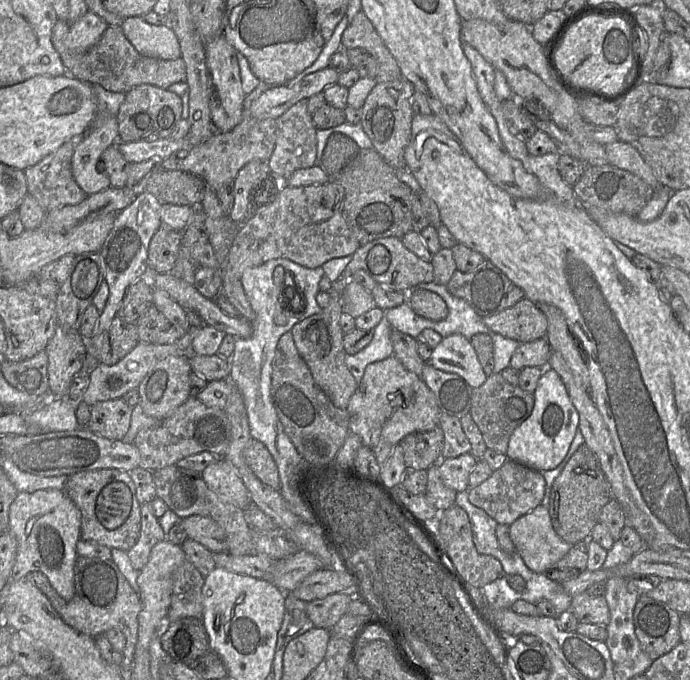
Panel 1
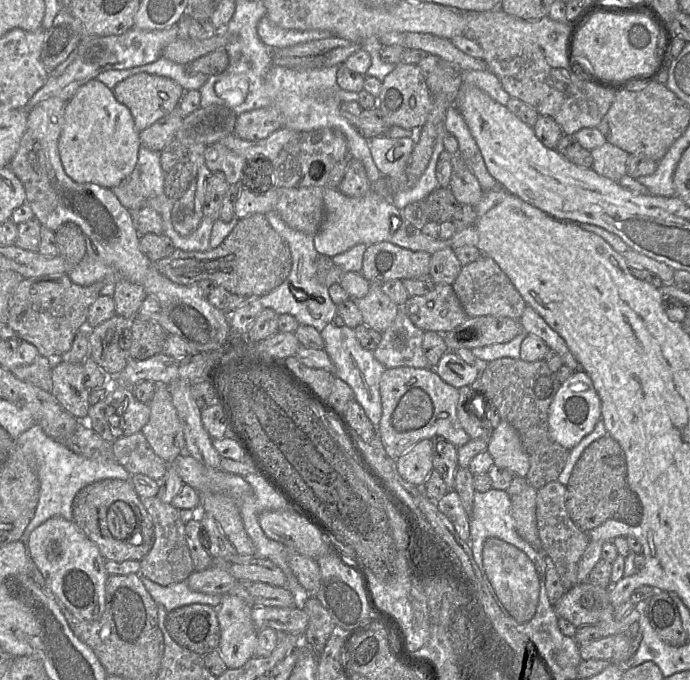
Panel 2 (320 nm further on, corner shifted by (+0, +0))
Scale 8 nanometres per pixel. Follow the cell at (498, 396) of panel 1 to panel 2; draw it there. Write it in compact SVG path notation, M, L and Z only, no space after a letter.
M504 357L488 362L479 378L467 385L477 386L478 397L482 398L482 402L488 406L493 404L501 420L508 422L518 432L529 458L530 466L526 479L528 484L536 489L557 481L570 453L570 450L550 437L548 429L548 409L560 384L556 372L549 369L545 360L527 362Z

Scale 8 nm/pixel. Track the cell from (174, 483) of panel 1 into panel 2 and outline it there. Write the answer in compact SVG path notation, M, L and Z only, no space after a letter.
M141 432L115 440L112 448L117 462L131 475L143 474L159 482L167 472L169 464L153 451Z

